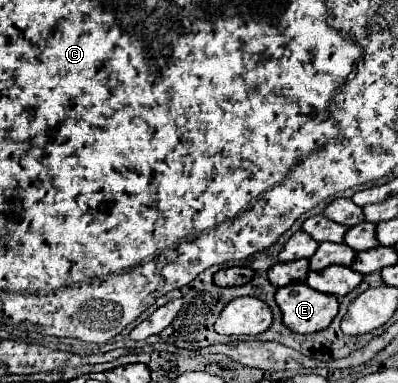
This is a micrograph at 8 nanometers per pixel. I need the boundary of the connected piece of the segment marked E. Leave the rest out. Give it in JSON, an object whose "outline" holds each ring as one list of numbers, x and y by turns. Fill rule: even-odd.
{"outline":[[303,282,283,286,275,294,283,314,283,324,297,334,325,330,337,316,337,298,317,292]]}

